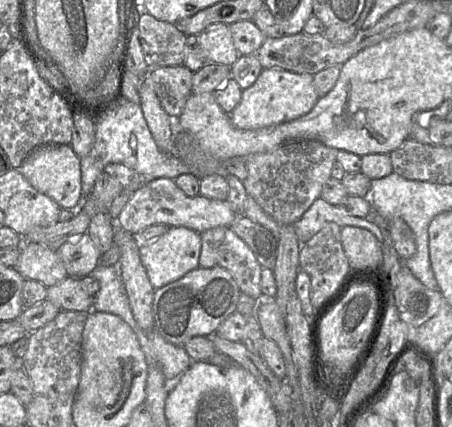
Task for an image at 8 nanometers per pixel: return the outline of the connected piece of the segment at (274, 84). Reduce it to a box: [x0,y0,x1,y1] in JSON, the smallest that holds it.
[229,68,319,130]

